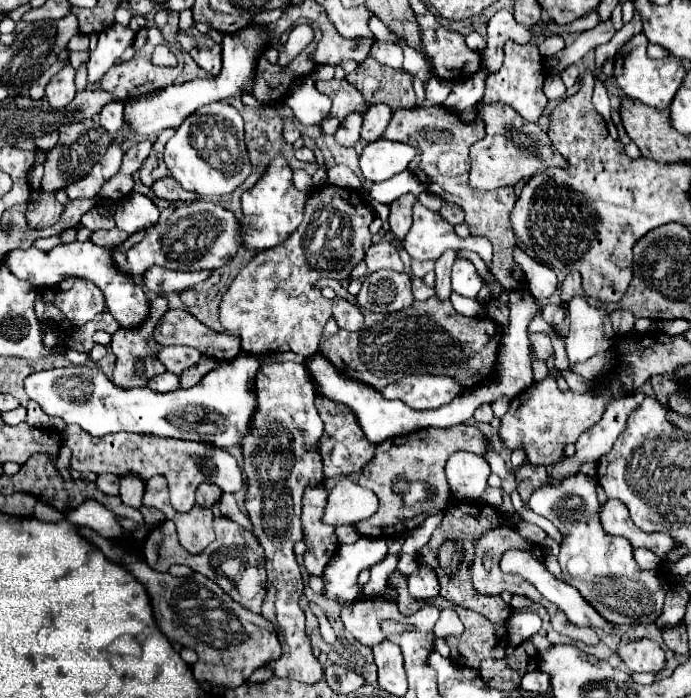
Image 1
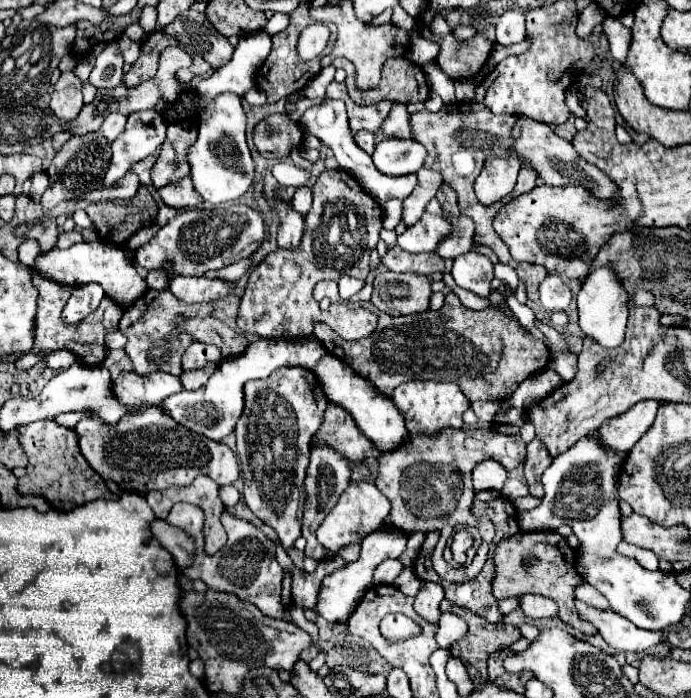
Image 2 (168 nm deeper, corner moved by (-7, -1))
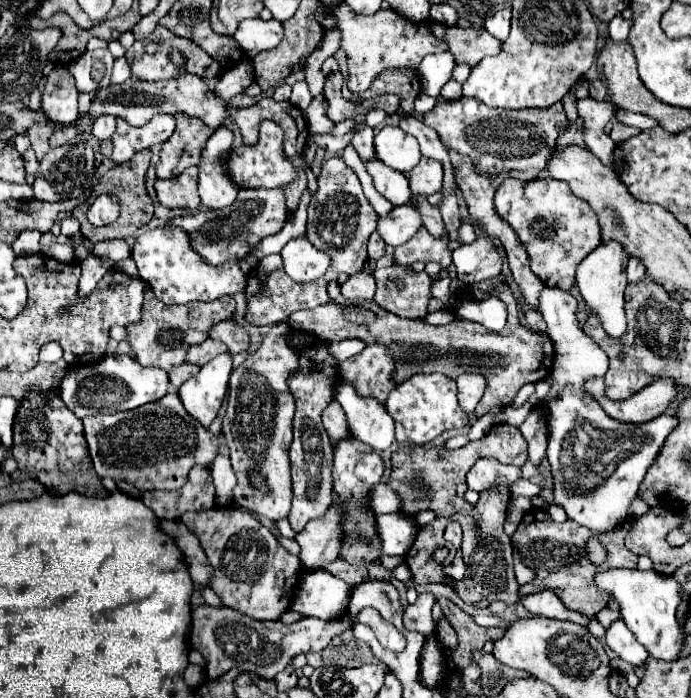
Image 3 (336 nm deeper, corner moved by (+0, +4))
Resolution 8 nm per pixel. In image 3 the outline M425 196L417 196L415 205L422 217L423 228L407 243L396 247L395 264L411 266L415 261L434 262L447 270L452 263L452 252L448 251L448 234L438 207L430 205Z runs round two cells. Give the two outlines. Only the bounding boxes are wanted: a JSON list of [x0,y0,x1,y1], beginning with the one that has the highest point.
[[415,196,448,239],[393,226,452,270]]

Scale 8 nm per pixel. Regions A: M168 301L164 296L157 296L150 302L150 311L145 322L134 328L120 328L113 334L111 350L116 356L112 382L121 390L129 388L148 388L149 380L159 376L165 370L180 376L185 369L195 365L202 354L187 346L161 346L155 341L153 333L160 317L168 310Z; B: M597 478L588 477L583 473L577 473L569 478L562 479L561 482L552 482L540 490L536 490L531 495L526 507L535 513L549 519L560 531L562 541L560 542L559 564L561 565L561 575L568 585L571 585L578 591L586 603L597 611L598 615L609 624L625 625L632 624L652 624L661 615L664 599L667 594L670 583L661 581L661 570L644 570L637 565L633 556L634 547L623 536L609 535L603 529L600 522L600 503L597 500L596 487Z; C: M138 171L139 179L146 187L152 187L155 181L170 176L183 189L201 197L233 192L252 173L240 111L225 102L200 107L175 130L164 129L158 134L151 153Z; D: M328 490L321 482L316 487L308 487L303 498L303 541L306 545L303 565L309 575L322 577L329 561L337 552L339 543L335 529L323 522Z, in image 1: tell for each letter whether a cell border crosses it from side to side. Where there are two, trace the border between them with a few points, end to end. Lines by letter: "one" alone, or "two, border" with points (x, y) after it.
A: two, border (162, 346), (155, 355), (157, 360), (166, 369)
B: one
C: two, border (175, 130), (166, 141), (160, 158), (169, 175)
D: one

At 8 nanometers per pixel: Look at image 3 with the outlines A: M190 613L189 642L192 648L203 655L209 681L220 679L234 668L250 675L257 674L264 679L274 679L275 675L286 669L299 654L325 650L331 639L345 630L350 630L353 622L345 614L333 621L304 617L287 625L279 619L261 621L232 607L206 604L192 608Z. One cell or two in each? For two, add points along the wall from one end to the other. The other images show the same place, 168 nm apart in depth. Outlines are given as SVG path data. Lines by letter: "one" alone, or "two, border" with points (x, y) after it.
A: one

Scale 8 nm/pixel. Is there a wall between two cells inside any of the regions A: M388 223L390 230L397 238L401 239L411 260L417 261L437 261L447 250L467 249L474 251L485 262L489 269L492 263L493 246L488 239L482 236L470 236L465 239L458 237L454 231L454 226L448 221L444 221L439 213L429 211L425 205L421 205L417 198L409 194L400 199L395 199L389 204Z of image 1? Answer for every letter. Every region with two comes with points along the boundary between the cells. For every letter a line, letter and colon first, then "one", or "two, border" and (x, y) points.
A: two, border (417, 201), (412, 205), (410, 229), (402, 241)

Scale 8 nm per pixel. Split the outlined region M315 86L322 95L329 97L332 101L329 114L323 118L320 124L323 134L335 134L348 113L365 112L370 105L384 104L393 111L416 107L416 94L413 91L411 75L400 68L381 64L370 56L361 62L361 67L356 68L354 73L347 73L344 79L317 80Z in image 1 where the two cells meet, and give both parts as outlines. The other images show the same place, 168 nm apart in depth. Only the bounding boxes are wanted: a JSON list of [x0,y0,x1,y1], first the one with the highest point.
[[344,56,416,111],[315,79,368,134]]

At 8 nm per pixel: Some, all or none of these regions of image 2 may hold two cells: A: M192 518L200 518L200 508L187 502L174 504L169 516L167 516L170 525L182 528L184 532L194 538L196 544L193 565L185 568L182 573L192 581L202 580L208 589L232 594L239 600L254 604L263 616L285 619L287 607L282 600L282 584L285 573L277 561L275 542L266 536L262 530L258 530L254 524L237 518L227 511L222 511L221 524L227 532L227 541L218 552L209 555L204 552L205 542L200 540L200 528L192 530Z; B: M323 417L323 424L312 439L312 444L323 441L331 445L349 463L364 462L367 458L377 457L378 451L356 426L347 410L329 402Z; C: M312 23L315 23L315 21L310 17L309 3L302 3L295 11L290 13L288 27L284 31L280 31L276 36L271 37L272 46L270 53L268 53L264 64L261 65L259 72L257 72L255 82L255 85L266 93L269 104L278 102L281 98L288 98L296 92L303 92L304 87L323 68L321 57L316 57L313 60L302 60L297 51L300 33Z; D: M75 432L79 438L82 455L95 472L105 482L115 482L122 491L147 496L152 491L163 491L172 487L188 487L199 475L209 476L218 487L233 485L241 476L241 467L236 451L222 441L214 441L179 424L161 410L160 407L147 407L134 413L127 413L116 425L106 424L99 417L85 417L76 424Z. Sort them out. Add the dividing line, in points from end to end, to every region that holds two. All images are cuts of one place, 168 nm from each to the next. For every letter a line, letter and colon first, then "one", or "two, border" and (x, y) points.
A: one
B: one
C: one
D: one

